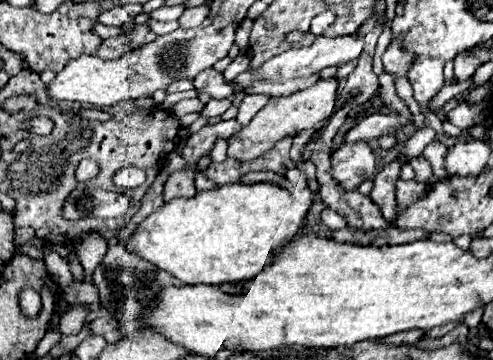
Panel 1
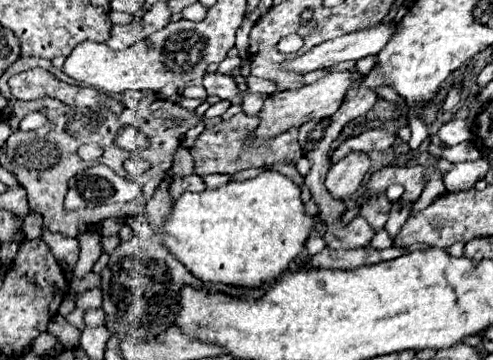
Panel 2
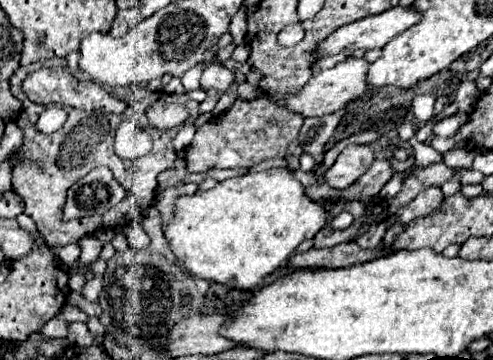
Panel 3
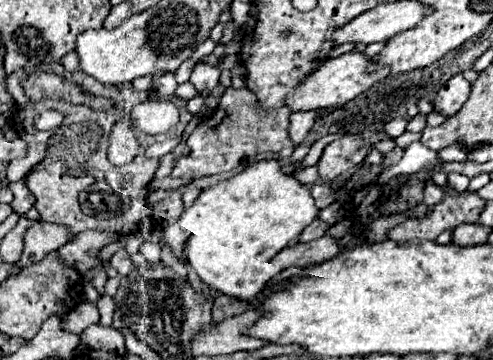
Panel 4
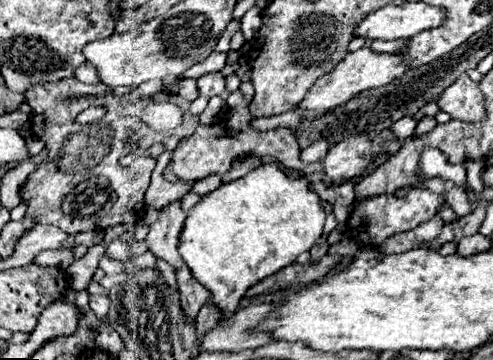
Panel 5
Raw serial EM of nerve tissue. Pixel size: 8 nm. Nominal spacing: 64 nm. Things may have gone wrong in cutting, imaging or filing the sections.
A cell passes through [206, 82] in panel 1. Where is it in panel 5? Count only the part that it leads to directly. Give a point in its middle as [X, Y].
[212, 85]

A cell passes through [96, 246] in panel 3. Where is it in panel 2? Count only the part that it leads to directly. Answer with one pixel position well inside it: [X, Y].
[91, 243]

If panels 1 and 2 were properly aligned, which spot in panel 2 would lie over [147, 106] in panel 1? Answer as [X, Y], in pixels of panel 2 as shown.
[153, 98]

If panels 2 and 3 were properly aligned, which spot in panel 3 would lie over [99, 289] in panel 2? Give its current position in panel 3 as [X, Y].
[98, 288]

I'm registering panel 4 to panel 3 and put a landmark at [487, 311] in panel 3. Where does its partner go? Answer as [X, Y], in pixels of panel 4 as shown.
[479, 301]

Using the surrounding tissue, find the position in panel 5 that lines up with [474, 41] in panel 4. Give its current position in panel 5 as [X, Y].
[475, 48]

